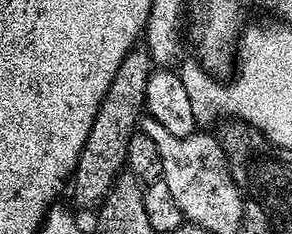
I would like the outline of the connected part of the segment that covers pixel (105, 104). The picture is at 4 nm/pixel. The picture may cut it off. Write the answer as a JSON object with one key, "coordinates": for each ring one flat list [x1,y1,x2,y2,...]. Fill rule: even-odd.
{"coordinates":[[146,48,130,49,125,59,121,59,121,67,117,67,117,75,113,75,113,83,109,83,105,99,101,99,101,107,93,119,93,127,89,127,89,139,85,139,79,164,75,167,73,185,75,181,77,204,98,206,109,195,120,173,124,172,129,139,137,132,137,126,140,124,141,114,145,109,145,87,152,72,151,56]]}

